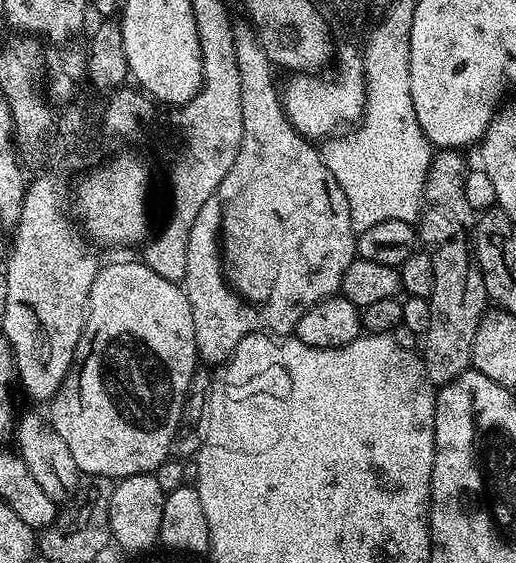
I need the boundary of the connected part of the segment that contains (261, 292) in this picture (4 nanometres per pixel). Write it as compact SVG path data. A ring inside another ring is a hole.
M238 29L237 35L237 55L239 56L239 80L243 84L243 140L239 144L239 156L235 156L235 164L231 164L231 172L223 176L219 188L199 208L199 216L195 216L195 224L191 224L189 233L189 243L187 244L187 272L183 289L187 300L191 304L191 320L195 320L195 344L197 345L197 356L202 363L210 367L220 367L228 362L233 355L234 348L243 341L248 334L272 334L274 336L289 336L296 331L299 320L315 304L319 304L325 298L334 297L341 289L343 272L347 272L349 265L353 263L357 253L357 240L351 220L351 212L347 204L347 196L343 188L331 176L327 164L323 164L321 151L310 139L304 138L297 131L285 116L282 95L273 87L273 73L275 67L269 61L267 52L259 44L257 35L252 29Z

